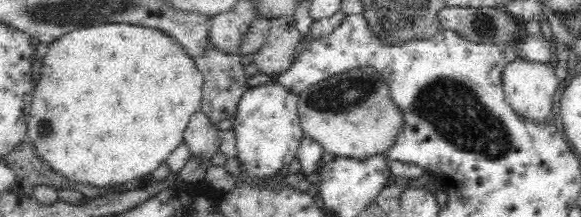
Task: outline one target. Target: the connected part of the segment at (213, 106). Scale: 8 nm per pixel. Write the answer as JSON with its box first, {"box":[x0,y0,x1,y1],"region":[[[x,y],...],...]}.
{"box":[195,49,249,123],"region":[[[210,49],[205,51],[201,56],[198,56],[195,61],[204,77],[202,99],[200,102],[201,111],[213,123],[227,120],[232,114],[235,114],[241,96],[249,89],[248,76],[243,71],[239,54],[227,54],[217,49]]]}

